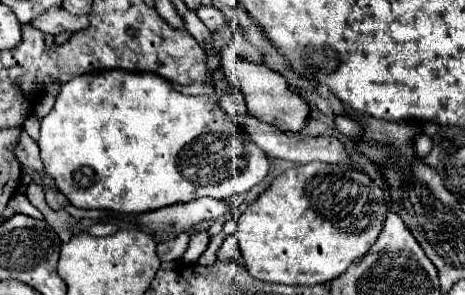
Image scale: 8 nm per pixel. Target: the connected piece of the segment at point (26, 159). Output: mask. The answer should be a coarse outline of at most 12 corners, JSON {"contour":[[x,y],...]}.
{"contour":[[20,135],[16,157],[38,173],[46,187],[58,191],[46,173],[36,141]]}

